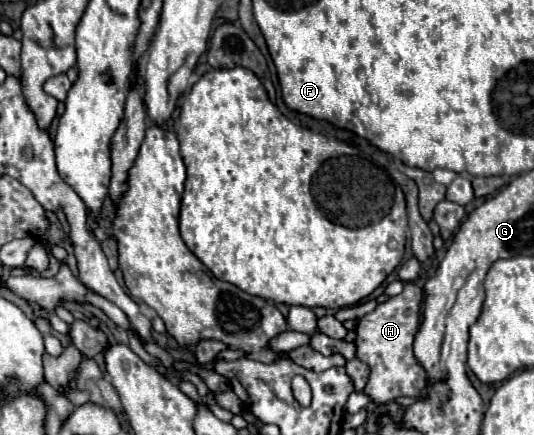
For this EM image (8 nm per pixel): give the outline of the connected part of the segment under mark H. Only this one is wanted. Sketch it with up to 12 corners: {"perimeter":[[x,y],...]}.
{"perimeter":[[414,283],[364,315],[358,359],[376,403],[416,397],[422,291]]}

